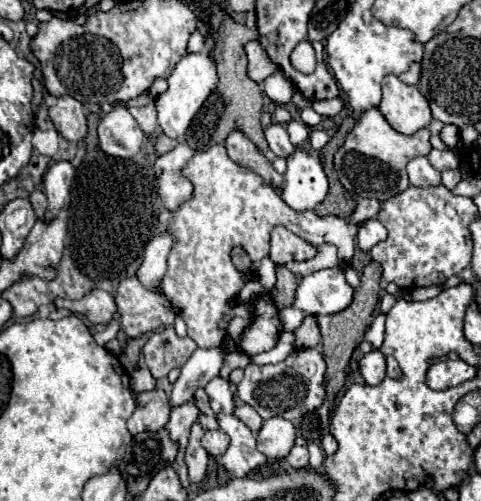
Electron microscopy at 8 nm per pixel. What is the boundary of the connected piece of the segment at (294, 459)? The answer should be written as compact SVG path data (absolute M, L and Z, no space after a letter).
M294 445L292 451L288 453L286 461L288 461L288 465L292 465L294 469L304 469L304 467L308 467L308 449L306 449L306 447L300 447L300 445Z

